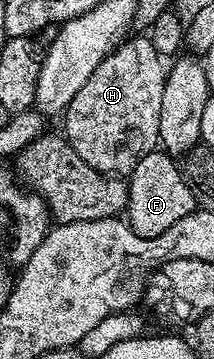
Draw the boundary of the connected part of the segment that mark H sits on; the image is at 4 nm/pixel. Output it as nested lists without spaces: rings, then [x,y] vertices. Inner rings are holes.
[[[128,37],[100,63],[63,112],[63,134],[91,168],[113,177],[128,177],[141,156],[159,143],[166,65],[150,37]]]

